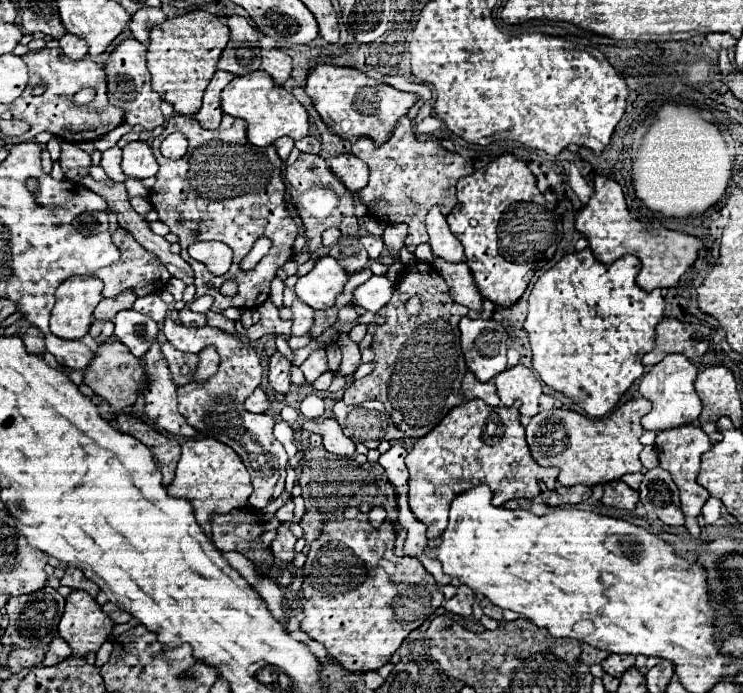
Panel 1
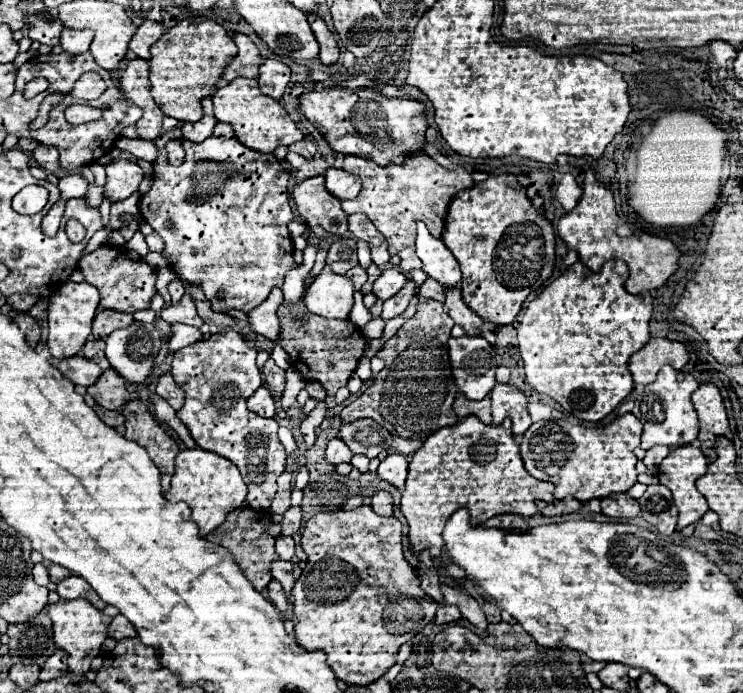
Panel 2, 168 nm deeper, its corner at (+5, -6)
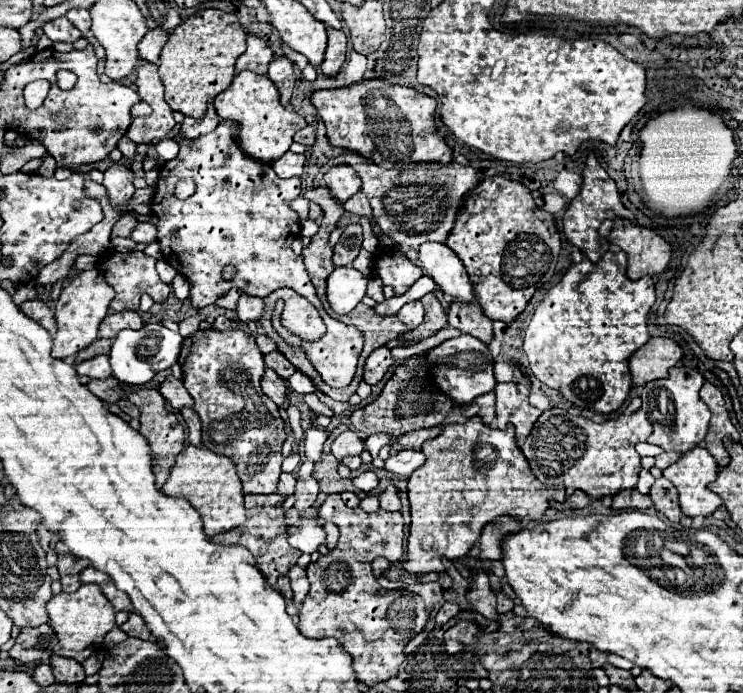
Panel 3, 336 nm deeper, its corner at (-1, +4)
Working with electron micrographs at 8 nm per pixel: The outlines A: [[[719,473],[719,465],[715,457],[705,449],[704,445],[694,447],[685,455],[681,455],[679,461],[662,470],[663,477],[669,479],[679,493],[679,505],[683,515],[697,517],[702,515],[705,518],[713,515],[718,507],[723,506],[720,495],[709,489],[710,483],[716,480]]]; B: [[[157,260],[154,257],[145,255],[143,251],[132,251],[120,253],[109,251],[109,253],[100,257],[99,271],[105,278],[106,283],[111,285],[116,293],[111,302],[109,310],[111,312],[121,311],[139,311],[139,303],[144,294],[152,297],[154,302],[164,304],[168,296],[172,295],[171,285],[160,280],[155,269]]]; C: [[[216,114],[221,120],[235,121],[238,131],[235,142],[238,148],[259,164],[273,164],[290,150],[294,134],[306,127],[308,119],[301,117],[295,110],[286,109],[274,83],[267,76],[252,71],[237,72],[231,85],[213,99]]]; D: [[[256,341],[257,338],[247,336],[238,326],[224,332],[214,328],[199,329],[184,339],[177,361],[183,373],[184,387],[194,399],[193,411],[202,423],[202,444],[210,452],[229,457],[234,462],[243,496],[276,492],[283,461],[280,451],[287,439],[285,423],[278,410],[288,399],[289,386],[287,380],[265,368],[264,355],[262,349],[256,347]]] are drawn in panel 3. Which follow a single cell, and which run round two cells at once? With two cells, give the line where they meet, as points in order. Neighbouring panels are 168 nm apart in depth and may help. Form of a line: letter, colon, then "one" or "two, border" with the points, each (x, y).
A: one
B: one
C: one
D: two, border (265, 368), (261, 374), (259, 384), (261, 390), (278, 408)

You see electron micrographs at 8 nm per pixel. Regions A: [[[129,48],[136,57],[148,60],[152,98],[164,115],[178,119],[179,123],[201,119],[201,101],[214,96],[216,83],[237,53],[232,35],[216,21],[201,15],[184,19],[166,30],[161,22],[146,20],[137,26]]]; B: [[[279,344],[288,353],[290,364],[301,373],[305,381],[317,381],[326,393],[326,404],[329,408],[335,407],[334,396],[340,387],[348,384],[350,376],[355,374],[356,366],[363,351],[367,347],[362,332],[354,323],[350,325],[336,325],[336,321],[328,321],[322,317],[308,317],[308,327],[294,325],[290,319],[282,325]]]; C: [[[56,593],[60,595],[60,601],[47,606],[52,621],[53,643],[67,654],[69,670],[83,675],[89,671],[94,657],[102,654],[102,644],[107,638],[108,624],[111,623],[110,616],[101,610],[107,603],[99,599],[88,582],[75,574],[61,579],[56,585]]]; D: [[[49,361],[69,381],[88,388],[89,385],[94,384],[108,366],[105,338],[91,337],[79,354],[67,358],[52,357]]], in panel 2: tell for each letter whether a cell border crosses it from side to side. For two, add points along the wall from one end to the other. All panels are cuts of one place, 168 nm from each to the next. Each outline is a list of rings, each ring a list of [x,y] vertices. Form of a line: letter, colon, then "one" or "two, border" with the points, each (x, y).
A: two, border (165, 30), (149, 47), (149, 60)
B: one
C: two, border (60, 598), (85, 598), (100, 609)
D: two, border (80, 353), (91, 358), (103, 369)

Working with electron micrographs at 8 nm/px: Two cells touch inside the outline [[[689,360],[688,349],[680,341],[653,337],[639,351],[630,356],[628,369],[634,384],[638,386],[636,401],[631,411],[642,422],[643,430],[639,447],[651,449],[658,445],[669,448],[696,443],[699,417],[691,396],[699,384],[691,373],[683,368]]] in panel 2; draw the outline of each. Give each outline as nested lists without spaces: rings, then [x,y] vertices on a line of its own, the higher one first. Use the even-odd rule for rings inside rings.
[[[653,337],[639,351],[630,356],[628,369],[638,387],[652,383],[664,365],[683,370],[689,360],[688,349],[680,341]]]
[[[664,365],[656,374],[656,380],[638,387],[636,401],[631,411],[642,422],[643,430],[639,447],[651,449],[658,445],[669,448],[696,443],[699,432],[699,417],[691,396],[699,384],[691,373]]]

